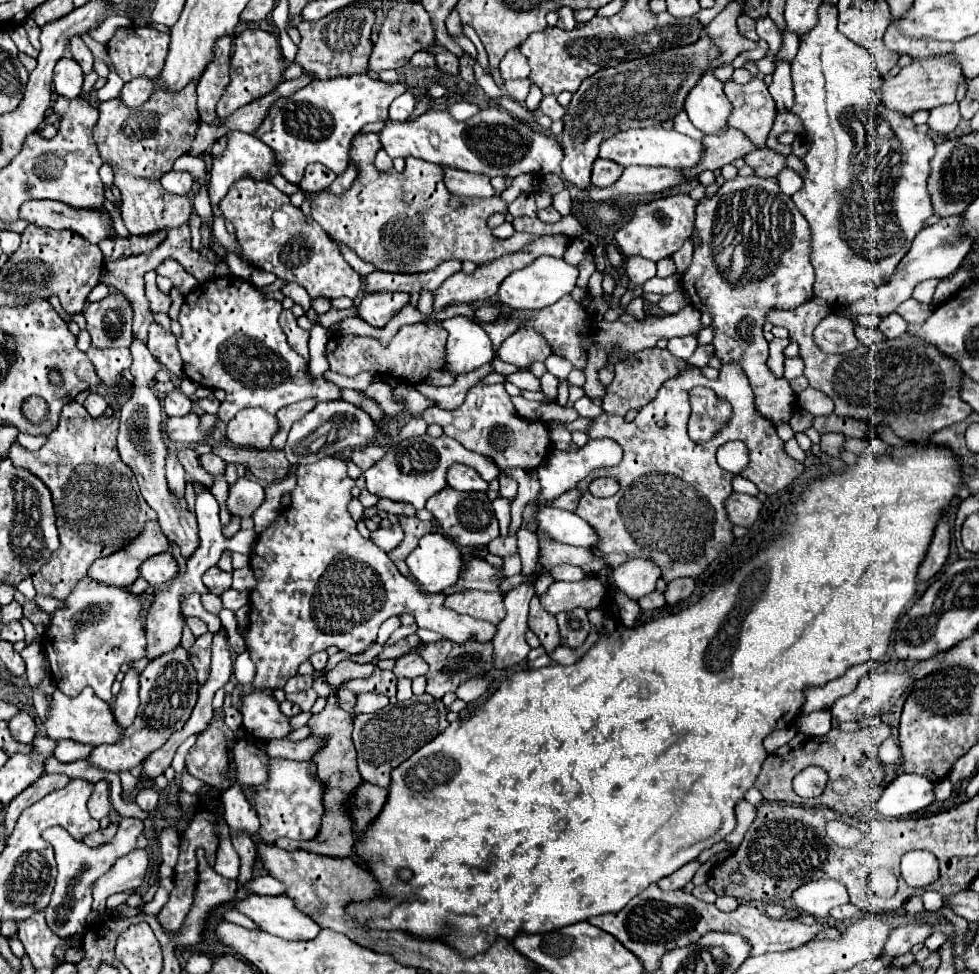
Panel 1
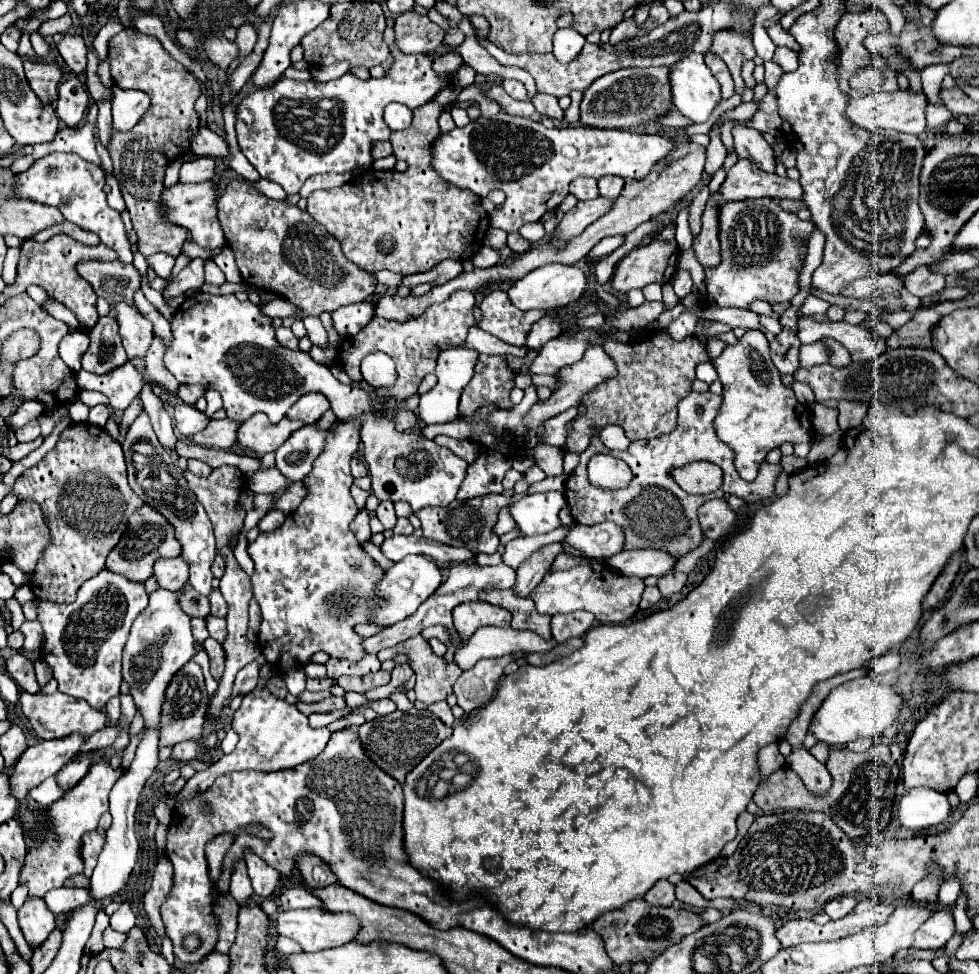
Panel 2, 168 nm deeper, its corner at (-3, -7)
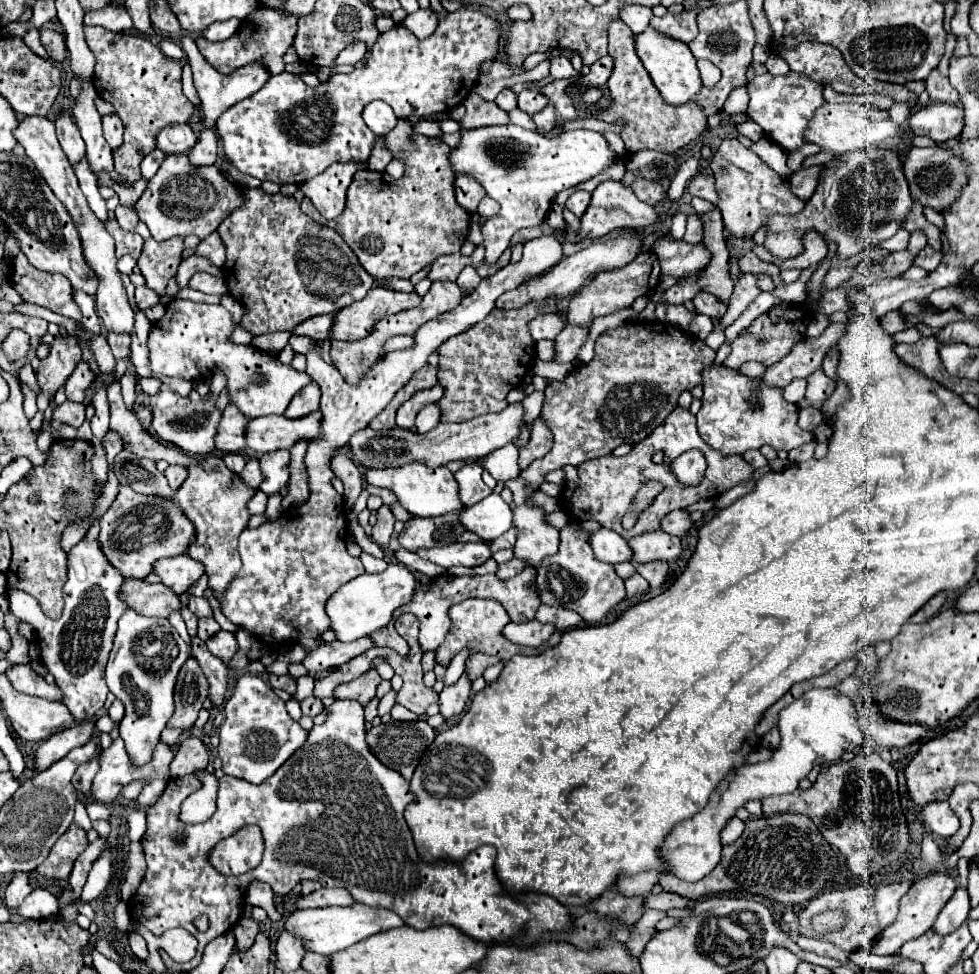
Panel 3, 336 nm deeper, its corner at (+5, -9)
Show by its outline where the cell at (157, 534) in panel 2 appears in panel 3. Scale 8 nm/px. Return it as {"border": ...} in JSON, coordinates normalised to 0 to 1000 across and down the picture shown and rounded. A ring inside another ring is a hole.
{"border":[[[122,499],[117,515],[101,534],[101,542],[103,565],[128,593],[150,593],[156,577],[189,569],[199,552],[197,536],[185,526],[179,513],[140,507],[132,499]]]}

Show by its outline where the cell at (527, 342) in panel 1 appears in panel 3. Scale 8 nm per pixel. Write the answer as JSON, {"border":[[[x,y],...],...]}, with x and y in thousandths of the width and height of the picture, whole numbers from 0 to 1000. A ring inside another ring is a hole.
{"border":[[[553,322],[540,331],[542,345],[546,349],[567,349],[567,345],[577,337],[577,331],[571,322]]]}

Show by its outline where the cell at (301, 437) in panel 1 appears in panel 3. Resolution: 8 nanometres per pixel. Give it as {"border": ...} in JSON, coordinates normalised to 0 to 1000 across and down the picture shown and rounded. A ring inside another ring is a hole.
{"border":[[[283,462],[283,464],[275,464],[269,466],[265,470],[265,480],[269,487],[269,495],[267,495],[267,503],[271,507],[283,507],[289,505],[293,501],[295,495],[295,464],[291,462]]]}

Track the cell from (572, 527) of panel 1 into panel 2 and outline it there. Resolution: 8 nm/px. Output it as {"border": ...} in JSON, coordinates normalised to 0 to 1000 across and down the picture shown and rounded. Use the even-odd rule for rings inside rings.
{"border":[[[614,536],[606,540],[585,538],[575,554],[575,559],[596,567],[600,573],[618,575],[636,565],[636,544],[626,536]]]}

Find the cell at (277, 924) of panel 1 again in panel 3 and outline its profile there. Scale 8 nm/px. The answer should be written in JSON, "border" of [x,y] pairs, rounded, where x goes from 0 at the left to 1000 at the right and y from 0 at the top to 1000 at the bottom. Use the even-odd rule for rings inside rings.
{"border":[[[361,926],[359,930],[338,930],[338,932],[314,932],[314,934],[301,934],[291,945],[291,955],[307,961],[312,965],[312,973],[326,979],[342,979],[346,975],[352,975],[361,971],[363,967],[369,967],[381,959],[408,953],[412,945],[401,938],[401,934],[389,934],[389,932],[377,932],[373,928]]]}

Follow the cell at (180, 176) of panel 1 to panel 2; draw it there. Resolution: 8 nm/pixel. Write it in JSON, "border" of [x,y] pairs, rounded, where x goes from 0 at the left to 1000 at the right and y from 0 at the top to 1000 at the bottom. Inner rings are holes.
{"border":[[[203,160],[197,166],[189,166],[185,170],[185,187],[187,189],[203,189],[216,185],[220,179],[220,164],[213,160]]]}

